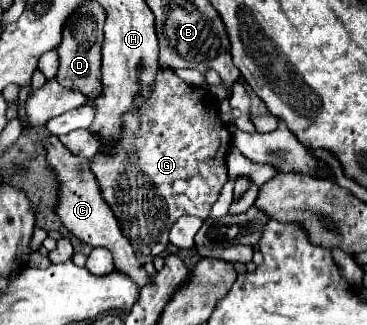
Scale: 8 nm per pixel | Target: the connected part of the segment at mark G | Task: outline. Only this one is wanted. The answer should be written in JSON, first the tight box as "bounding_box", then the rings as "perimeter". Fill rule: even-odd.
{"bounding_box":[91,69,231,257],"perimeter":[[[159,69],[151,85],[151,93],[145,99],[135,95],[135,107],[123,115],[123,127],[119,143],[109,151],[95,153],[91,159],[91,171],[95,173],[103,199],[115,213],[123,235],[129,239],[139,255],[157,257],[165,251],[169,243],[171,225],[183,215],[195,215],[201,219],[209,217],[213,203],[229,179],[227,171],[227,151],[231,147],[231,133],[219,119],[219,107],[215,97],[203,89],[181,81],[171,69]]]}

